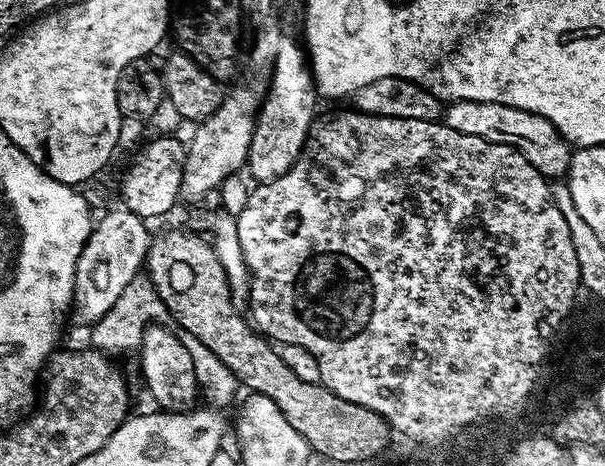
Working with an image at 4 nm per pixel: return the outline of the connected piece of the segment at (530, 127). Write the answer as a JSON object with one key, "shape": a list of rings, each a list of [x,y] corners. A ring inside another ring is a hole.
{"shape":[[[451,102],[445,110],[445,124],[457,132],[481,136],[481,140],[520,150],[529,160],[529,164],[533,164],[533,168],[537,168],[537,172],[541,172],[548,180],[562,179],[571,167],[571,143],[565,141],[557,128],[553,128],[553,124],[540,114],[492,102]]]}

